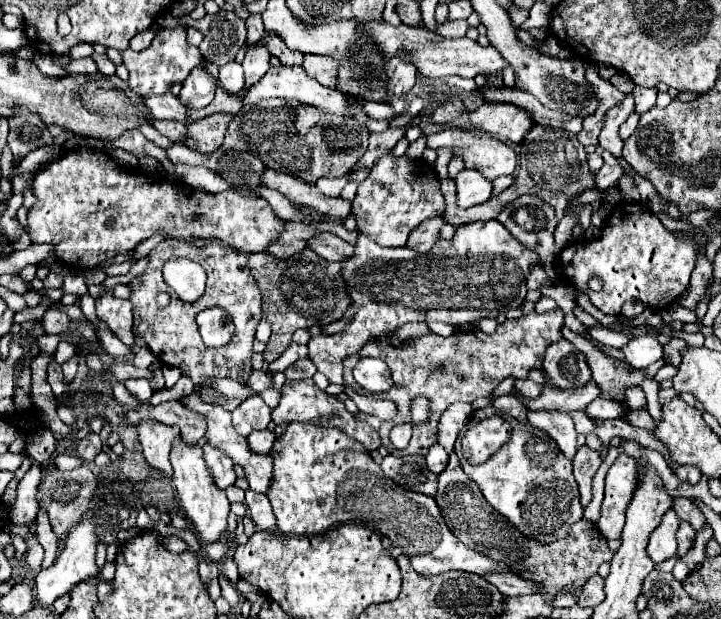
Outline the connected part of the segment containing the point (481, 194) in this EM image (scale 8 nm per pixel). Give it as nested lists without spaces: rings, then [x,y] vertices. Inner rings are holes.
[[[463,169],[455,177],[457,185],[457,207],[467,209],[471,205],[485,203],[491,195],[491,183],[477,173],[477,169]]]

